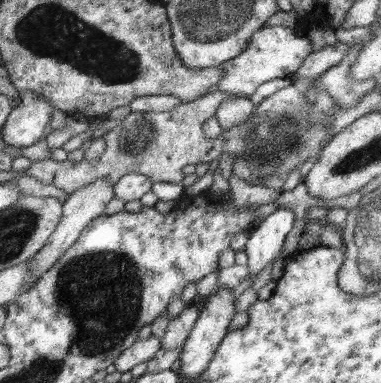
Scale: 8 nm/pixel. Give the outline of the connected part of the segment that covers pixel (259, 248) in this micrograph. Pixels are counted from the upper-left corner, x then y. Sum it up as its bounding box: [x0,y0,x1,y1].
[244,207,293,275]

